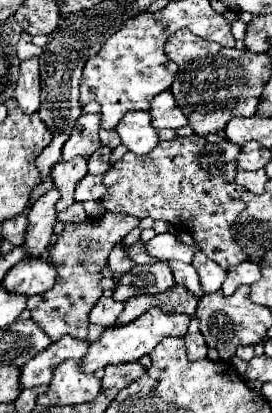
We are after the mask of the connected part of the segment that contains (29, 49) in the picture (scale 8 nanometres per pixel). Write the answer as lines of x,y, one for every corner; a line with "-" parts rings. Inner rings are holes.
22,32
20,42
18,42
18,58
20,60
28,60
32,56
38,56
40,52
42,52
42,48
38,48
38,46
32,44
32,36
28,32

